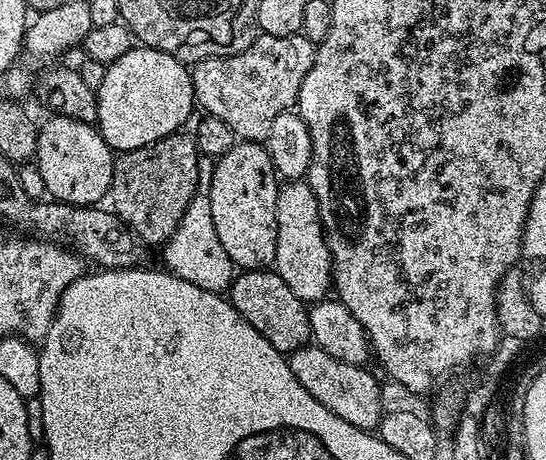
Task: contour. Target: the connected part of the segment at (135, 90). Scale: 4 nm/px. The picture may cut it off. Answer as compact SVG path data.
M141 44L135 45L134 49L129 50L128 52L124 52L124 56L120 56L120 60L111 62L106 66L103 83L100 84L96 93L98 95L98 121L96 125L98 131L104 136L104 140L110 145L111 150L115 152L144 148L148 144L158 142L161 138L167 138L169 134L179 133L179 131L183 129L189 114L196 110L196 103L194 100L194 75L188 69L187 63L176 60L168 52L154 50L150 46L143 46Z

